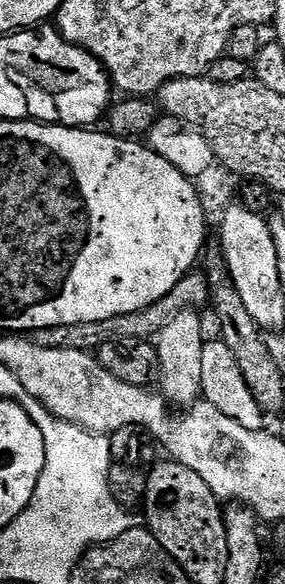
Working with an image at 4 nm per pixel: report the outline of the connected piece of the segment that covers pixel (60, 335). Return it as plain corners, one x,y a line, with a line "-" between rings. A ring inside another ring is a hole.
194,270
183,277
159,302
147,306
143,310
135,310
131,314
119,314
115,318
103,318
103,322
75,322
71,326
55,326
44,328
32,333
31,339
39,346
48,348
66,348
67,350
83,350
84,352
96,353
97,349
107,346
107,342
115,342
115,338
139,338
140,340
152,341
175,318
175,314
186,310
201,310
209,301
209,282
200,271

